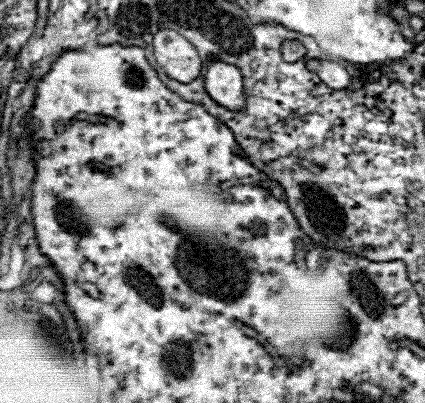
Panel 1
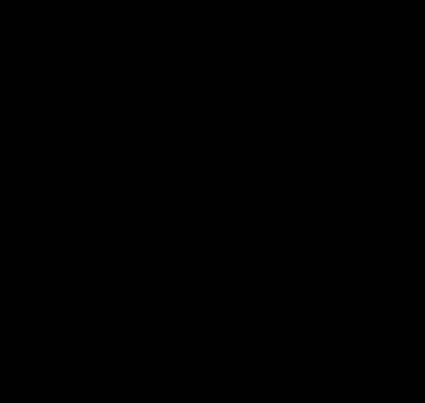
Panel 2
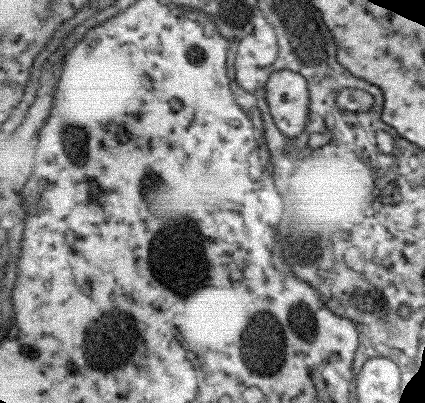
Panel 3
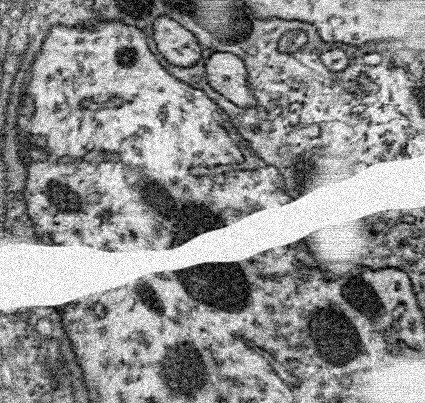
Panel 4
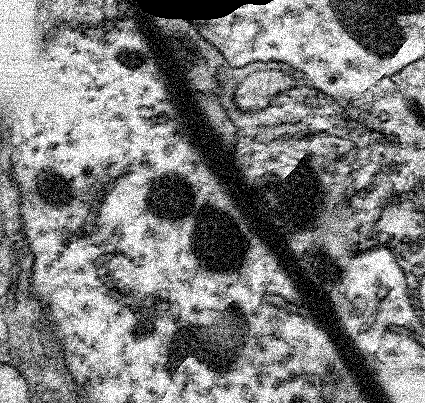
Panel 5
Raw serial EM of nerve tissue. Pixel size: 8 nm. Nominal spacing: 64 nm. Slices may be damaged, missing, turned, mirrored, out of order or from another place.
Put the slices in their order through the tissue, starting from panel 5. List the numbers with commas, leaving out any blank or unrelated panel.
5, 3, 4, 1

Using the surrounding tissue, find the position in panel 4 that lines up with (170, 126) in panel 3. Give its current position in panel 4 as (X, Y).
(132, 124)

